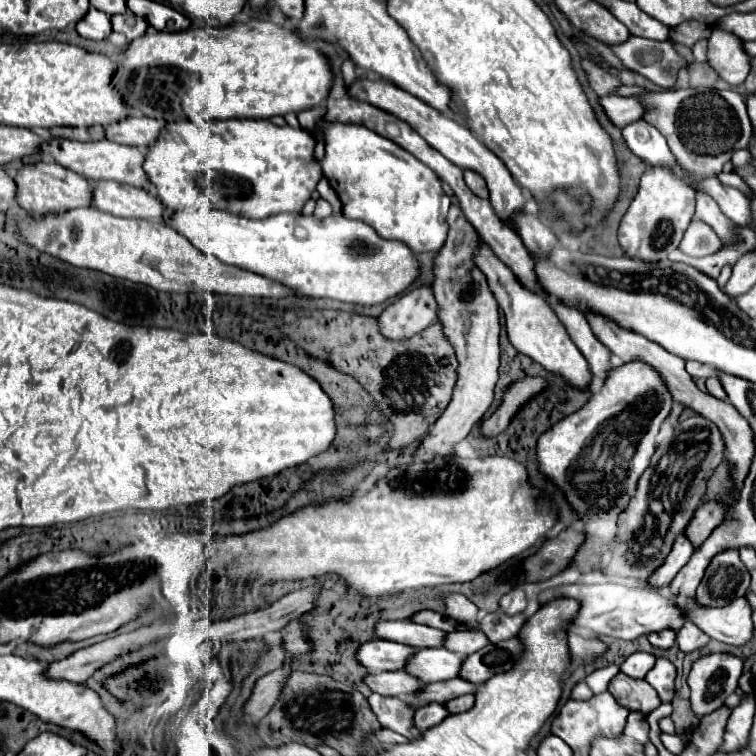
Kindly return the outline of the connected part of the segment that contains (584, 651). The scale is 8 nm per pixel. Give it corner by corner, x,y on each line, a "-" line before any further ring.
569,632
569,650
571,650
571,656
573,660
581,660
581,662
591,662
595,660
597,656
601,656
605,652
605,644
599,642
597,638
591,638
591,640
583,640
579,634
575,632

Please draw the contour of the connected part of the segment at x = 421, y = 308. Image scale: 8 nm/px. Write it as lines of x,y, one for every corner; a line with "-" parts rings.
415,288
387,306
379,316
379,332
387,340
407,340
425,330
437,318
437,304
431,288

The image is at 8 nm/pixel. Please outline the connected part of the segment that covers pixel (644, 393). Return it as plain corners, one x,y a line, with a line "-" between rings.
633,360
631,364
621,364
613,368
601,390
595,392
579,412
565,416
563,420
559,420
559,424
555,424
555,428
549,428
547,432
543,432
543,436
539,436
537,444
539,472
545,474
563,492
571,510
583,522
585,542
579,546
577,554
571,560
571,566
575,566
579,572
587,574
597,570
603,560
603,554
617,540
619,514
627,510
631,492
635,492
639,476
647,470
647,464
651,462
659,426
669,416
671,406
673,406
673,396
671,392
667,392
663,376
659,376
659,372
655,372
655,368
651,368
649,364

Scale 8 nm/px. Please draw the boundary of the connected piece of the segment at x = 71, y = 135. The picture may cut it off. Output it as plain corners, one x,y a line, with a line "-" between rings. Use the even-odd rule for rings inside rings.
51,128
51,136
65,138
65,140
77,140
77,142
89,142
91,136
87,128

